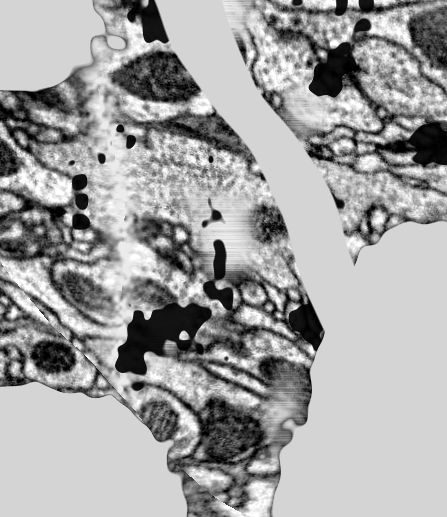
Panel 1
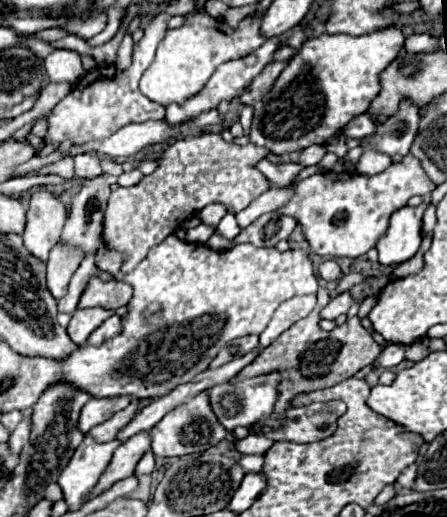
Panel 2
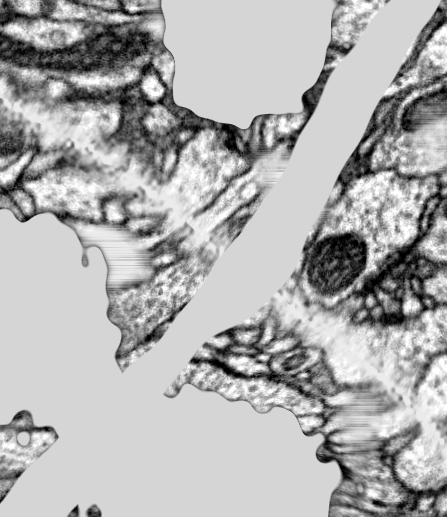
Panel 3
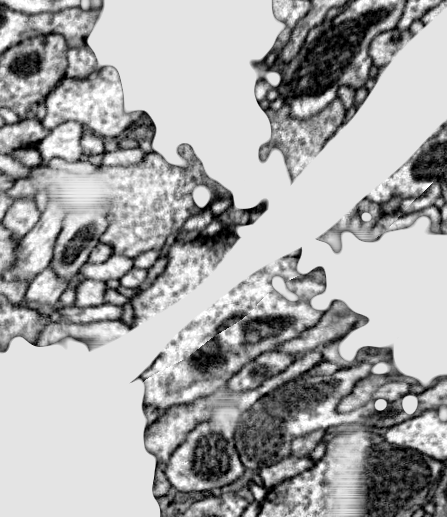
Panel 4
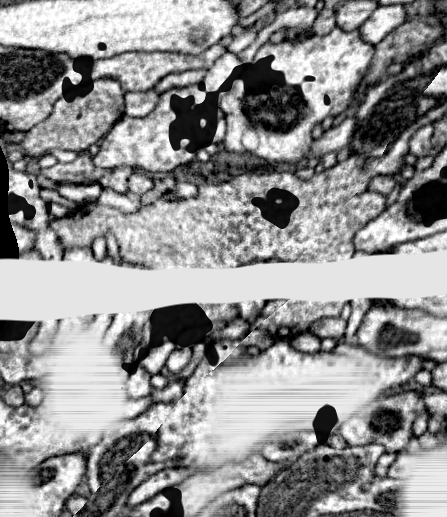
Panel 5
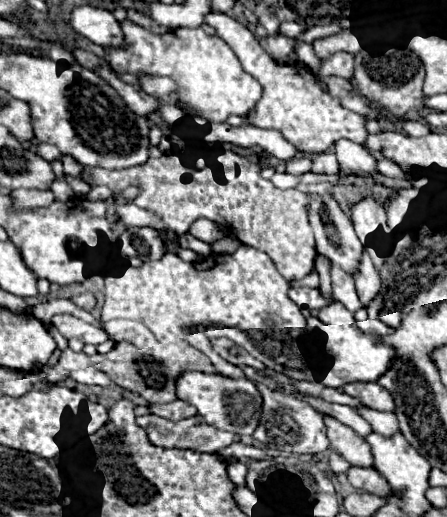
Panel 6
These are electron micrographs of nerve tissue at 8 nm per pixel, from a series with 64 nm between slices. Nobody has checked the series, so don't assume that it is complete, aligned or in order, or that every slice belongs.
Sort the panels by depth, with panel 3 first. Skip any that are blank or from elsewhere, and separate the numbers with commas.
3, 2, 6, 4, 5, 1

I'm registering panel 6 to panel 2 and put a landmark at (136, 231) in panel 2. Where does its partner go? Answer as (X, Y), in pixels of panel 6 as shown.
(279, 237)

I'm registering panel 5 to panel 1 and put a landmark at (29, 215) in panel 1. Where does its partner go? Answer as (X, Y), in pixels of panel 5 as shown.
(389, 306)

